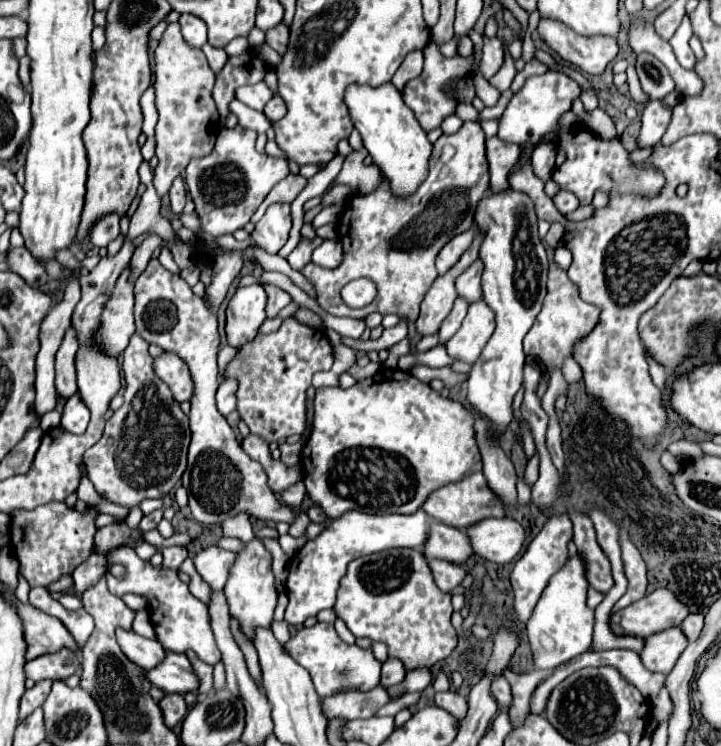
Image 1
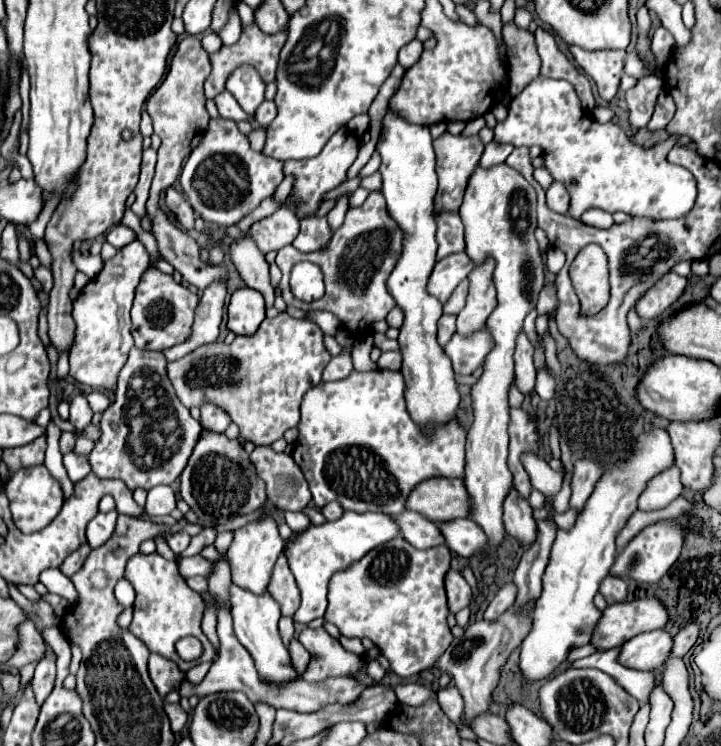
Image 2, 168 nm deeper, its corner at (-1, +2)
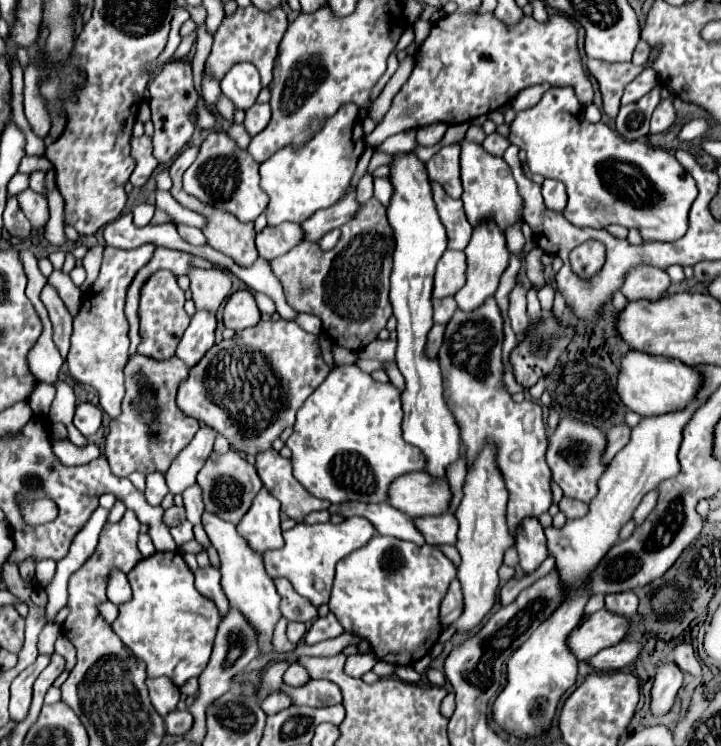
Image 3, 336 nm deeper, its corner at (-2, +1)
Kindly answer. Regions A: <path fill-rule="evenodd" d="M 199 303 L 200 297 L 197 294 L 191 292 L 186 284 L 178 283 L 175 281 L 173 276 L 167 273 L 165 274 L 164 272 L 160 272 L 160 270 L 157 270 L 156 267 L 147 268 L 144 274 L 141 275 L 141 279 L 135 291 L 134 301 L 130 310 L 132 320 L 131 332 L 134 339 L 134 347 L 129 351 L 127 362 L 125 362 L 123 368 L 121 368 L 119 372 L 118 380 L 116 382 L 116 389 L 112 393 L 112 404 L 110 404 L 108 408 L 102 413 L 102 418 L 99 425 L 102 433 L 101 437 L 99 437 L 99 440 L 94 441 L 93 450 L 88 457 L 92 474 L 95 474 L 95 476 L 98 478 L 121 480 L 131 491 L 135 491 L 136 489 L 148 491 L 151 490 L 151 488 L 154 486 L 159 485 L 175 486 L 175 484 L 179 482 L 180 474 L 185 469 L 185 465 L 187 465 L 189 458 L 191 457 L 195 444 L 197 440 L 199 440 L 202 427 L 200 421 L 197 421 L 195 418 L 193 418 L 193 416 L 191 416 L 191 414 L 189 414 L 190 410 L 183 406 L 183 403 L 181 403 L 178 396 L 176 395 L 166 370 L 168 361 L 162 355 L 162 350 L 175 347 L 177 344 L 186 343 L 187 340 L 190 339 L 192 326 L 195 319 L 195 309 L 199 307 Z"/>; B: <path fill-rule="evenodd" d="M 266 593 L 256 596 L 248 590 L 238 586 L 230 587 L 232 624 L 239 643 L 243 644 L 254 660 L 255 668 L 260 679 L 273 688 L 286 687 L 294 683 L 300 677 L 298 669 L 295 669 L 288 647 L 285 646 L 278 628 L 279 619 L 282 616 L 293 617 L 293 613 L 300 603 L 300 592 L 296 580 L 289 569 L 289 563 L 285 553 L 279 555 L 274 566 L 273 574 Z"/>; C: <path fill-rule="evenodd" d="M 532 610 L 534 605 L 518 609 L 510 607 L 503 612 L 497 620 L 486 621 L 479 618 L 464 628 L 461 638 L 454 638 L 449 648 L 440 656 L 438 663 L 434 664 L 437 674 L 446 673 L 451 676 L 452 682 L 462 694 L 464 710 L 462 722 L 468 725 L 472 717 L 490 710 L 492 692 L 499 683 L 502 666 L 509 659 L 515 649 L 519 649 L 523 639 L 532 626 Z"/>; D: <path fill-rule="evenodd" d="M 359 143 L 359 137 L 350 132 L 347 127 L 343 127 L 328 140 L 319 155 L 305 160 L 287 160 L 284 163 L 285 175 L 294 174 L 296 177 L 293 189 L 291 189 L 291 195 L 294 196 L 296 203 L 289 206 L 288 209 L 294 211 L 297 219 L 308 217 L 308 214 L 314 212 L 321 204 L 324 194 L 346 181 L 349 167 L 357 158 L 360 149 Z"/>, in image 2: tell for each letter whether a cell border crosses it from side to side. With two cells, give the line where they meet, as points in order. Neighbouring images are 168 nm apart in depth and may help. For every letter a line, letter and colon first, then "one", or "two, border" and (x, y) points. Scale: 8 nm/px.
A: two, border (134, 347), (148, 349), (161, 351)
B: two, border (268, 590), (268, 593), (278, 604), (282, 614)
C: one
D: one

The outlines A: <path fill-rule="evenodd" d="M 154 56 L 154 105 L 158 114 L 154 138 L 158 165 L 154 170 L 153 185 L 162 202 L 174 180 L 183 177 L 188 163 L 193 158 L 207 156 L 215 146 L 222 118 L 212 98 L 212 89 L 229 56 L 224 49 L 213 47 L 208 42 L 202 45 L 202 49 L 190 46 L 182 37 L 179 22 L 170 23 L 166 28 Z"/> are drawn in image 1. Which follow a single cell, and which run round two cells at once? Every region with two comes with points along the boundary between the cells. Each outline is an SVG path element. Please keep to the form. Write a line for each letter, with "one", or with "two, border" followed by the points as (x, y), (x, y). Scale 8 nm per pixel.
A: two, border (202, 49), (201, 51), (207, 60), (209, 68), (216, 75)

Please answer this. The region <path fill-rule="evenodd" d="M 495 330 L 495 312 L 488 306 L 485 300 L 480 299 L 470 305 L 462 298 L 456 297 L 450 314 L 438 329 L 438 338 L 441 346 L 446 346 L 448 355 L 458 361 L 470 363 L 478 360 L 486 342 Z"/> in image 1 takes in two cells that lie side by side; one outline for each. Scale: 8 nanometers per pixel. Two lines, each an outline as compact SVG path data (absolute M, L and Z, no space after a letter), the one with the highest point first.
M456 297L450 314L438 329L438 338L441 346L445 346L448 340L461 328L462 321L466 317L468 305L462 298Z
M483 299L472 302L461 328L445 345L448 355L474 365L494 330L495 312L492 308Z

